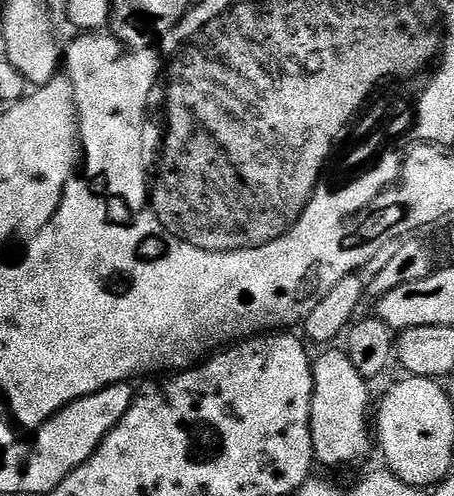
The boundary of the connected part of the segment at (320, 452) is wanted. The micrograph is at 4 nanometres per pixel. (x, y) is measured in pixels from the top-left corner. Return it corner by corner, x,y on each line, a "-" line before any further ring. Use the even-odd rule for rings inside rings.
338,347
327,348
313,358
314,398
310,420
315,462
330,469
360,464
370,453
370,437
372,441
372,421
366,418
372,413
367,378
352,367
352,359
345,351
334,348

